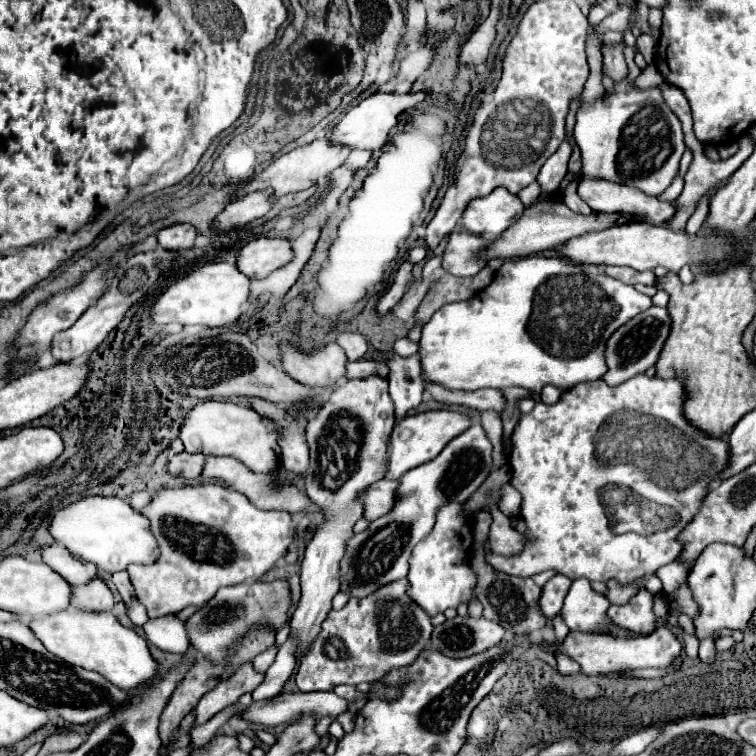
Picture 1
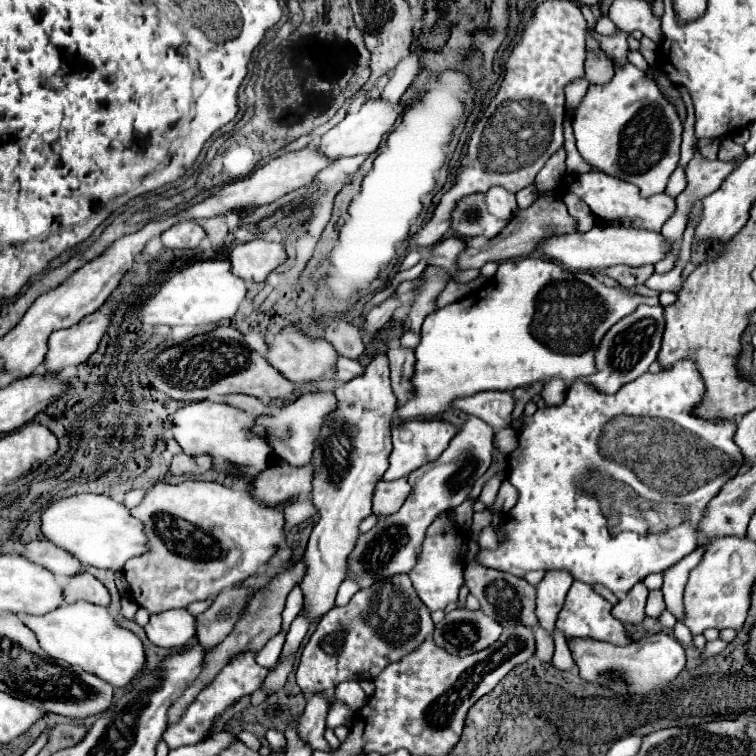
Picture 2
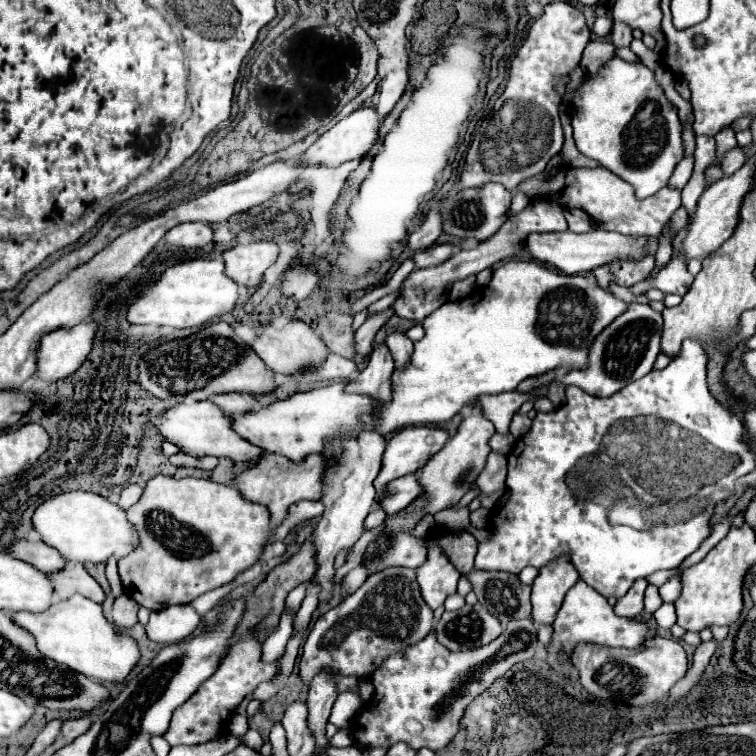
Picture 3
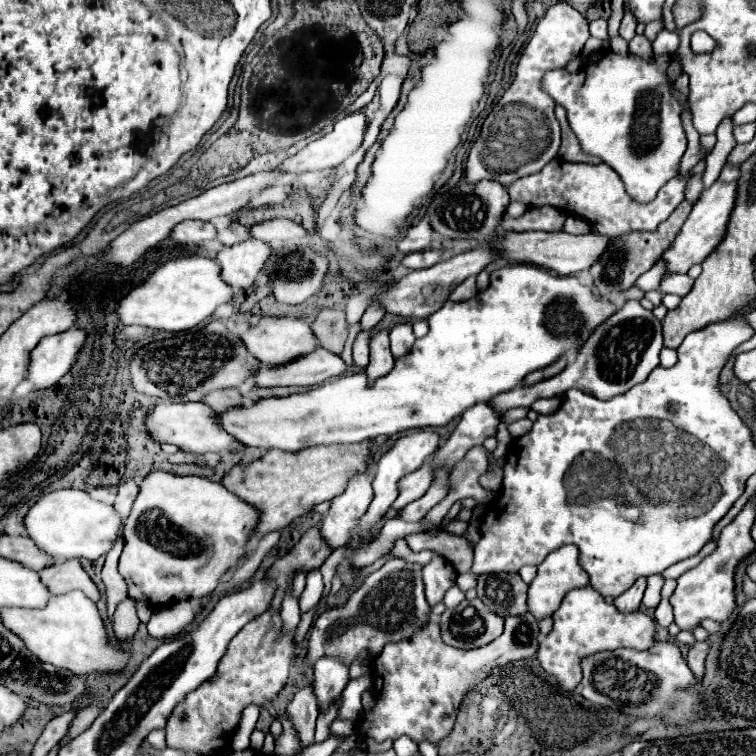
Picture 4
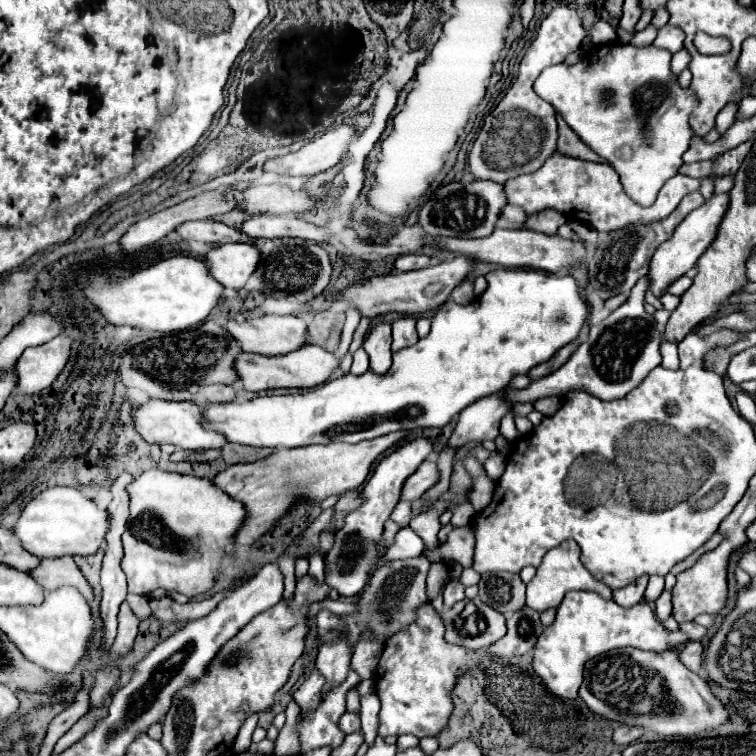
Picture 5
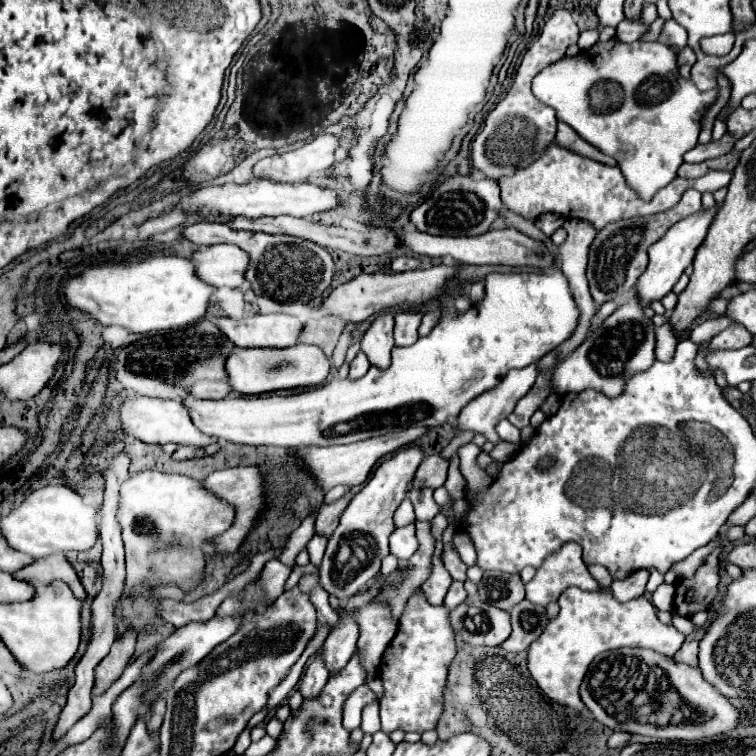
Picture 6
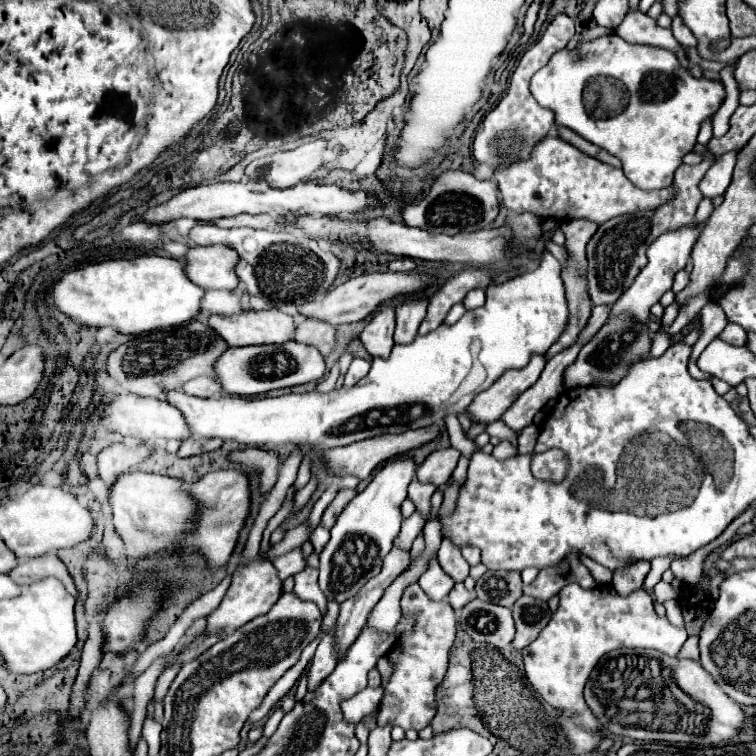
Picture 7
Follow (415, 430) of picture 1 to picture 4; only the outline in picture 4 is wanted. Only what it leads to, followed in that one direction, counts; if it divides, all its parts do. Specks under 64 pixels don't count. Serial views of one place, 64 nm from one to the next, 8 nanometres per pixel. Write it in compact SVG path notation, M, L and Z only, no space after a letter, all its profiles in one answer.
M420 430L420 432L412 432L412 434L406 434L406 436L398 438L398 440L390 446L390 450L380 456L380 460L378 460L378 474L376 474L376 478L374 478L374 482L372 482L372 486L374 486L374 500L370 502L368 512L362 516L362 520L360 520L360 524L358 524L356 532L354 532L354 540L352 540L350 548L360 548L360 546L362 546L362 544L360 544L360 536L362 536L364 532L368 532L368 530L384 516L384 512L390 510L390 504L392 504L392 502L396 500L396 496L398 496L398 492L396 492L398 480L400 480L402 476L406 476L406 474L418 470L418 468L424 464L424 460L426 460L430 454L434 454L434 452L438 450L438 446L440 446L440 436L438 436L436 432Z

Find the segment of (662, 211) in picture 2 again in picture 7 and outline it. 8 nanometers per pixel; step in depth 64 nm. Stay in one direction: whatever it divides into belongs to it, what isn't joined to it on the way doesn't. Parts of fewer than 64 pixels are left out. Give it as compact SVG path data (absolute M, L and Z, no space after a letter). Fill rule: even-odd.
M546 136L538 144L536 152L532 152L530 160L512 164L512 168L500 168L500 172L494 172L494 180L498 182L502 204L514 214L530 212L538 218L556 220L586 218L596 224L604 224L616 216L656 210L658 206L670 202L676 194L672 186L656 192L640 192L640 188L626 180L620 168L612 168L582 154L558 136ZM728 152L724 156L720 156L718 162L706 172L706 176L698 184L698 188L700 188L700 192L704 196L716 198L716 196L726 192L726 188L730 186L730 180L732 180L732 170L734 170L734 164L736 164L736 154L738 152Z

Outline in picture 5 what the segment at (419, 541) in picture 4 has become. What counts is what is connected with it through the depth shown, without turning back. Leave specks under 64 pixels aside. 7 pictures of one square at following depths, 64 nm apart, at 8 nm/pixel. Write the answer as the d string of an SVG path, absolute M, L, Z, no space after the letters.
M402 528L398 534L396 534L396 540L394 544L390 546L390 550L384 554L382 563L378 561L377 567L381 567L384 564L384 560L400 560L400 558L414 558L414 556L420 556L424 550L424 540L412 530L412 528Z

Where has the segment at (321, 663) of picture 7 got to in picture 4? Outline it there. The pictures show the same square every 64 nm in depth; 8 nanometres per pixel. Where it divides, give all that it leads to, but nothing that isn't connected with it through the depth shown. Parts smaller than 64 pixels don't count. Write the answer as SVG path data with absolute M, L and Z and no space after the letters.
M306 686L304 690L296 692L294 700L286 708L288 718L300 738L300 748L308 748L314 744L314 726L318 718L316 710L316 696L312 692L312 686Z

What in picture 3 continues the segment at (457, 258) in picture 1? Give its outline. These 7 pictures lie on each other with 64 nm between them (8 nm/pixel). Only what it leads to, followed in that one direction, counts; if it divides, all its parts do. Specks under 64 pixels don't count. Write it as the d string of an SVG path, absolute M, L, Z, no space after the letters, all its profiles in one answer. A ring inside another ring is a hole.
M436 244L432 248L416 252L412 258L416 262L416 268L426 268L426 266L436 266L446 262L454 254L454 244ZM468 276L464 280L456 281L449 291L449 300L462 300L464 296L468 296L474 282L476 282L476 276Z

